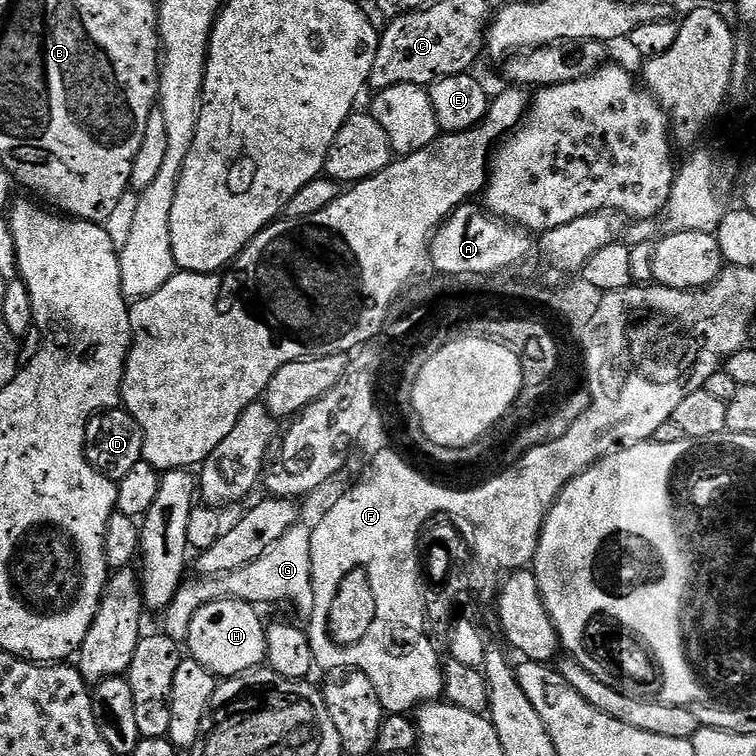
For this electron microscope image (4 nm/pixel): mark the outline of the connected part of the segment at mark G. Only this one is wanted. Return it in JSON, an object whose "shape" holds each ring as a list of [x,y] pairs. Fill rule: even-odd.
{"shape":[[[297,522],[266,550],[266,554],[262,554],[262,558],[254,558],[254,562],[221,576],[189,579],[181,584],[178,594],[174,594],[170,606],[162,613],[163,635],[177,642],[187,641],[193,614],[202,610],[202,606],[219,600],[241,600],[253,606],[276,604],[279,600],[285,600],[286,603],[293,604],[304,618],[311,617],[314,610],[314,586],[310,570],[311,537],[312,528],[304,525],[304,522]]]}

